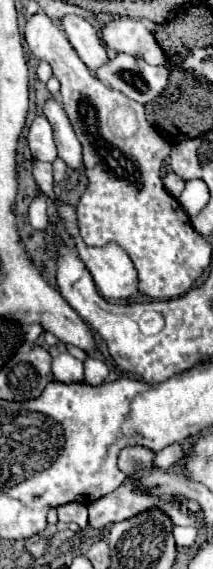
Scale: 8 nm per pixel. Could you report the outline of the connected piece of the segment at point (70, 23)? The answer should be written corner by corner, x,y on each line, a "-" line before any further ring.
65,16
59,24
67,32
71,46
77,50
77,54
81,56
81,60
87,64
89,70
95,72
97,68
109,62
107,46
87,20
79,16

